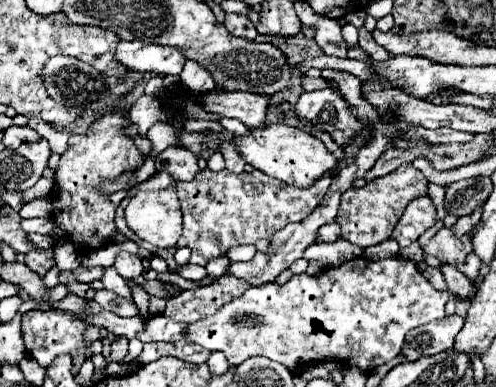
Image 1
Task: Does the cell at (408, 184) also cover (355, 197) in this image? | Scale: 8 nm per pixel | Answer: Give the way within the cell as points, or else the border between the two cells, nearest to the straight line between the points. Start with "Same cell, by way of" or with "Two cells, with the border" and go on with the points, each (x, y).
Same cell, by way of (395, 182), (385, 192)

